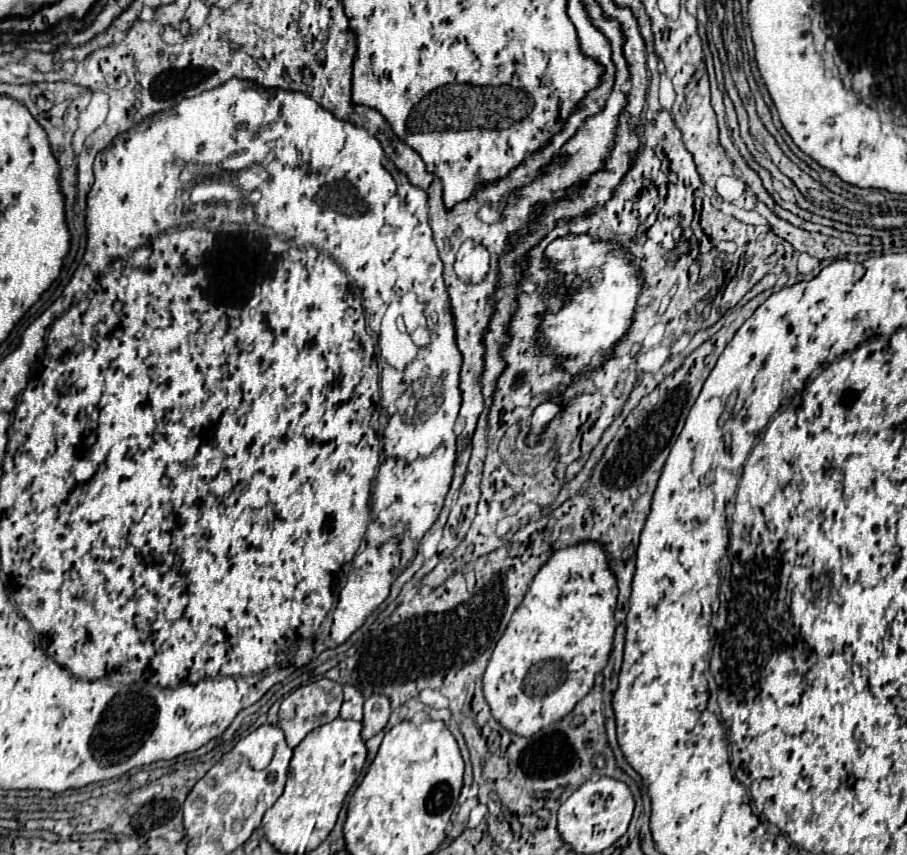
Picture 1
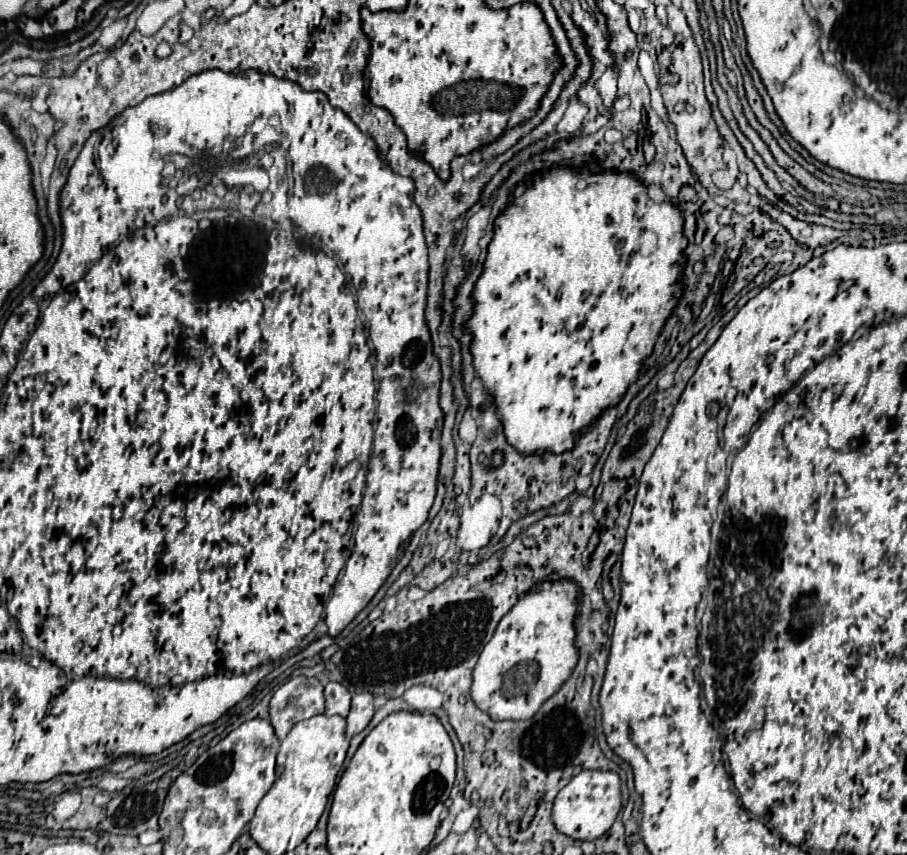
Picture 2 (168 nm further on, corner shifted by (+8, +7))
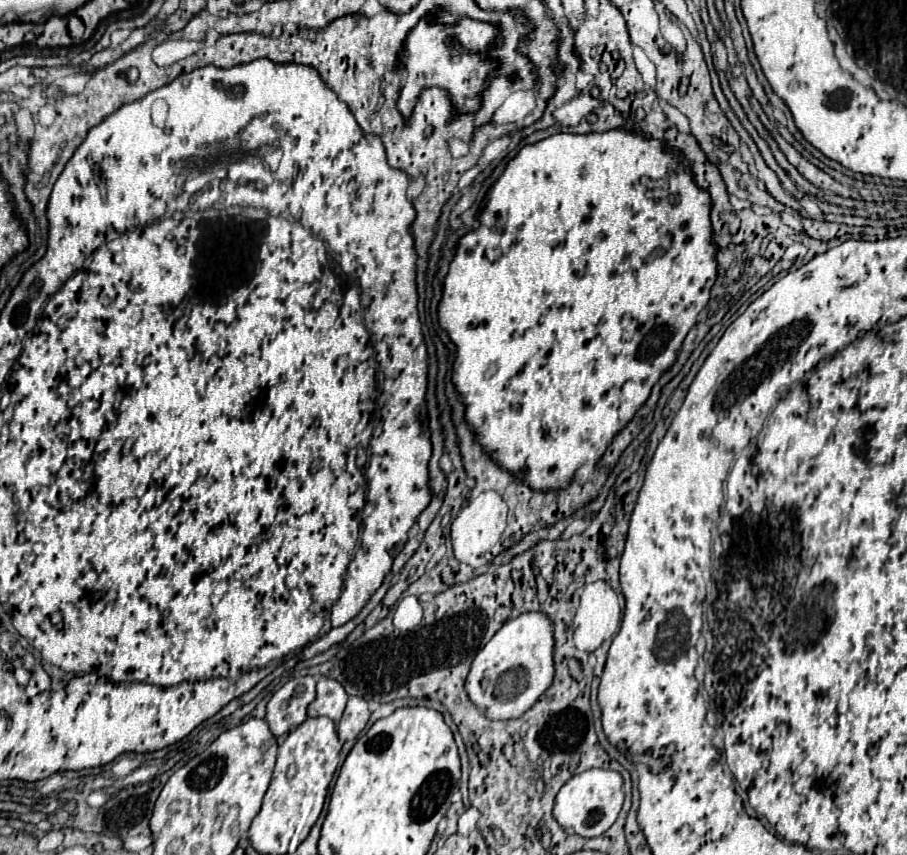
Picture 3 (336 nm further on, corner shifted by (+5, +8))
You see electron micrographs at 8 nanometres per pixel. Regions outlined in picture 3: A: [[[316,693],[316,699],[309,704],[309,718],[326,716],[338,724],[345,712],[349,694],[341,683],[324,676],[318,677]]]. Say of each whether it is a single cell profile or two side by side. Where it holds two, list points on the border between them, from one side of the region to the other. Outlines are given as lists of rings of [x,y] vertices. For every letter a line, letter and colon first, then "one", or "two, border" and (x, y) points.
A: one

